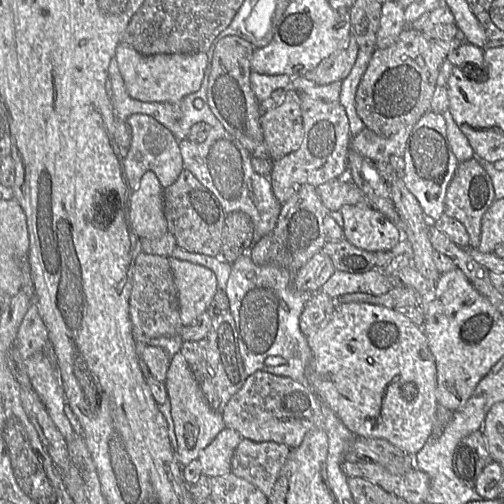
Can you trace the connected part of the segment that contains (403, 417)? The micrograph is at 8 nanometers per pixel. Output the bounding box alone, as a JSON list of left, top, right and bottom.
[306,303,442,456]

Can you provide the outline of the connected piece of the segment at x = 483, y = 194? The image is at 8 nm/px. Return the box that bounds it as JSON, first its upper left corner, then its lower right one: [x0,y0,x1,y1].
[444,157,495,248]

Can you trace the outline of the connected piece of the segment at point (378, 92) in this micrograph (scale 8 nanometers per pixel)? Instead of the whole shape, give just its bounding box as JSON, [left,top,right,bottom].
[355,27,465,138]

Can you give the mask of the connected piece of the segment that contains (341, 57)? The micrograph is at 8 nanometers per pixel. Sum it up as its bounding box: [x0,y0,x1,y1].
[304,37,358,85]

